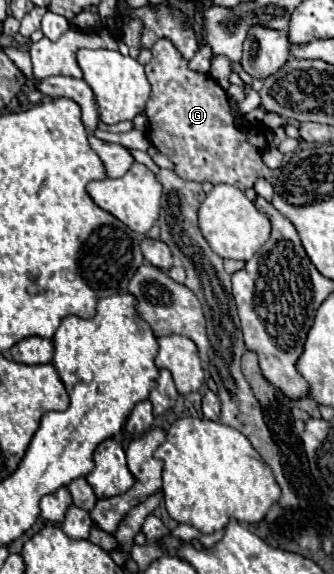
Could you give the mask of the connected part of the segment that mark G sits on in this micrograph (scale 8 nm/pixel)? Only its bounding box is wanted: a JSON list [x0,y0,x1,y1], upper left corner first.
[144,38,272,192]

